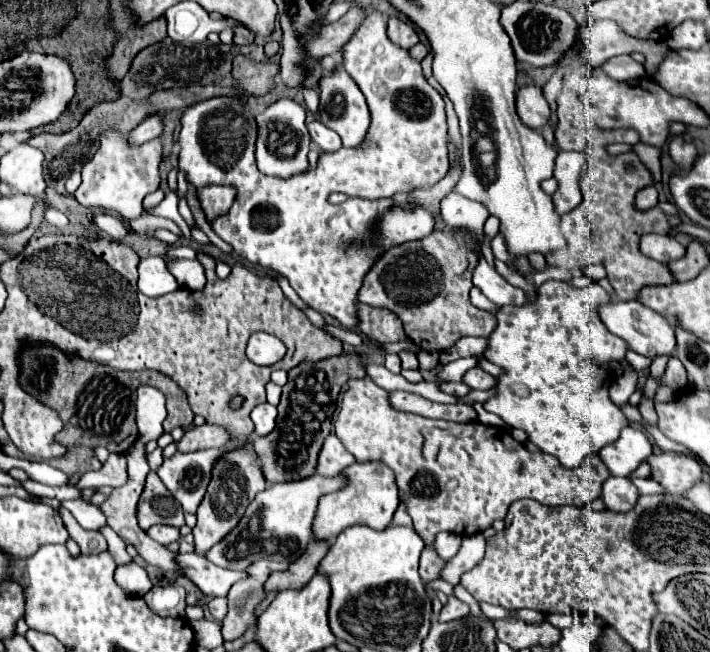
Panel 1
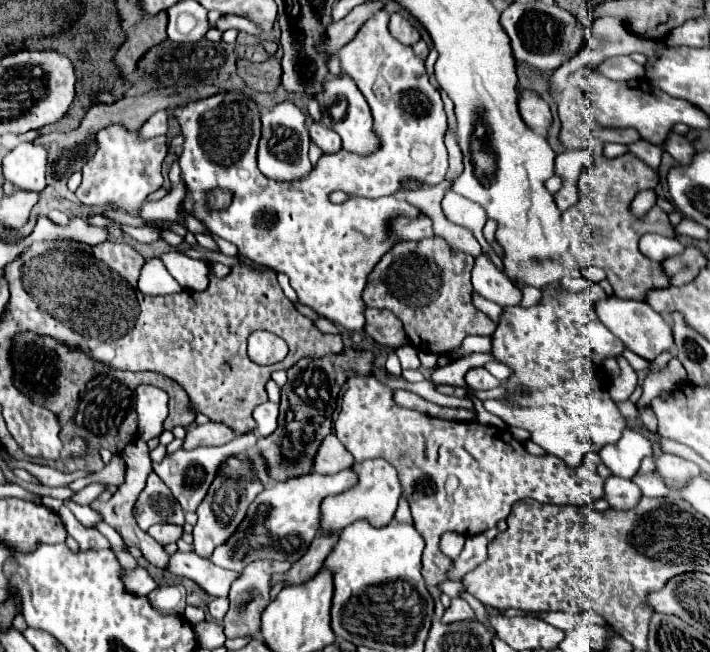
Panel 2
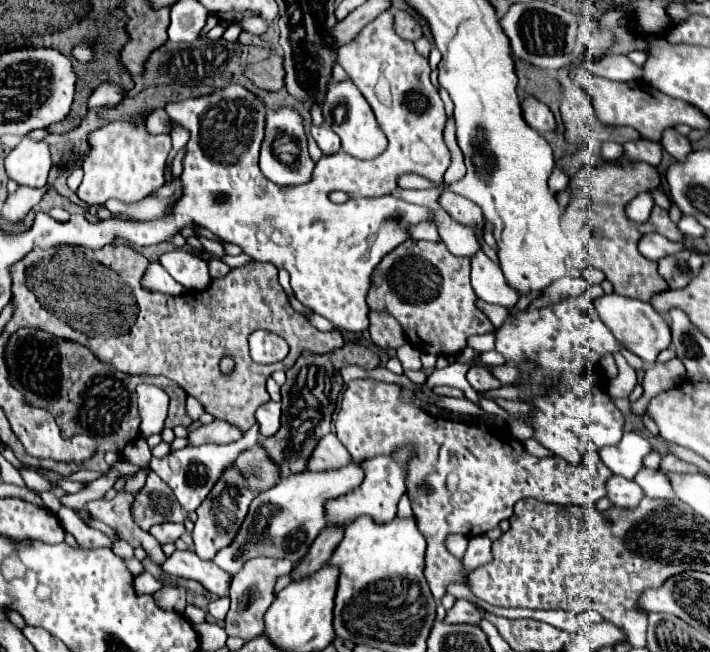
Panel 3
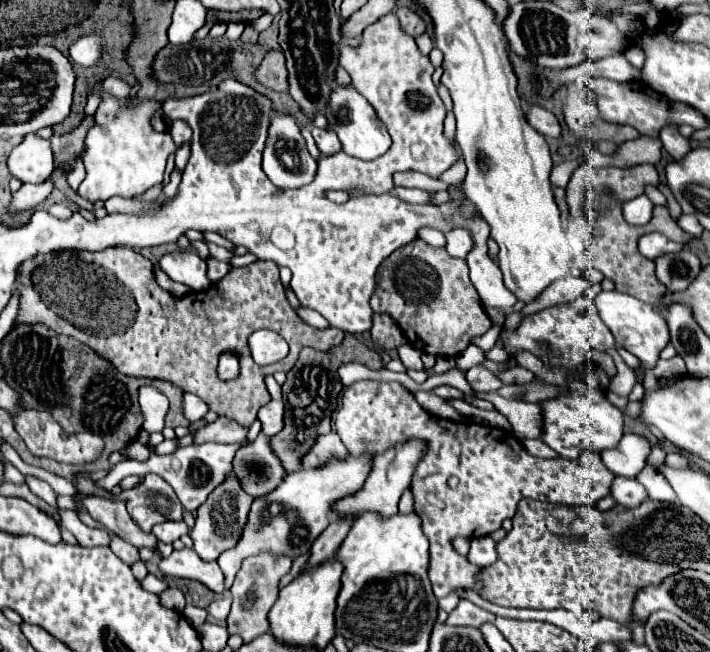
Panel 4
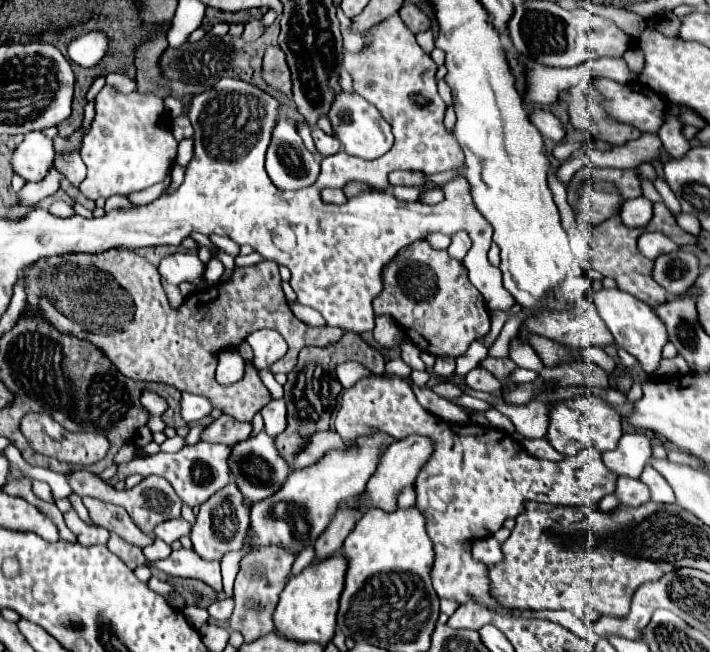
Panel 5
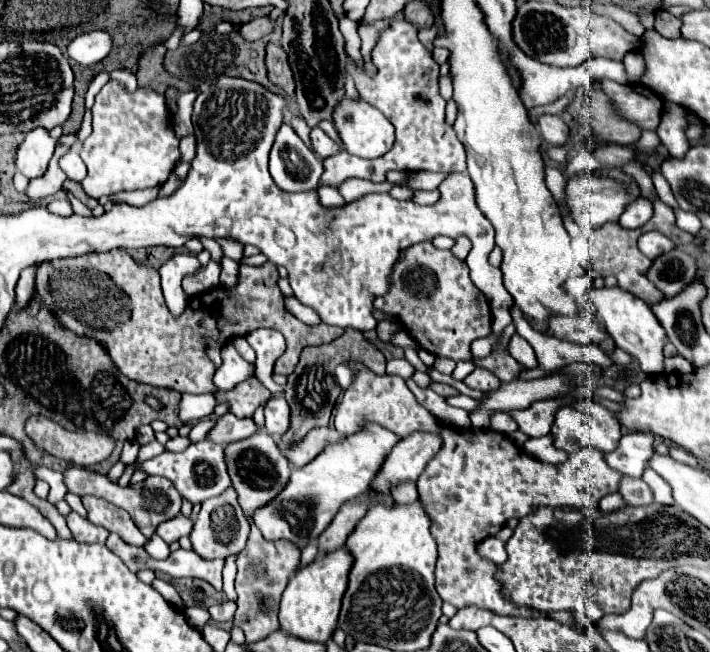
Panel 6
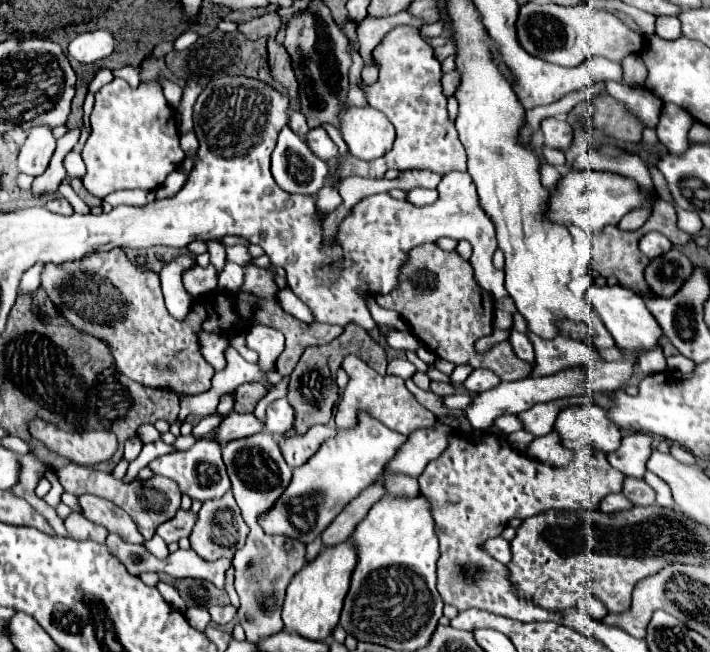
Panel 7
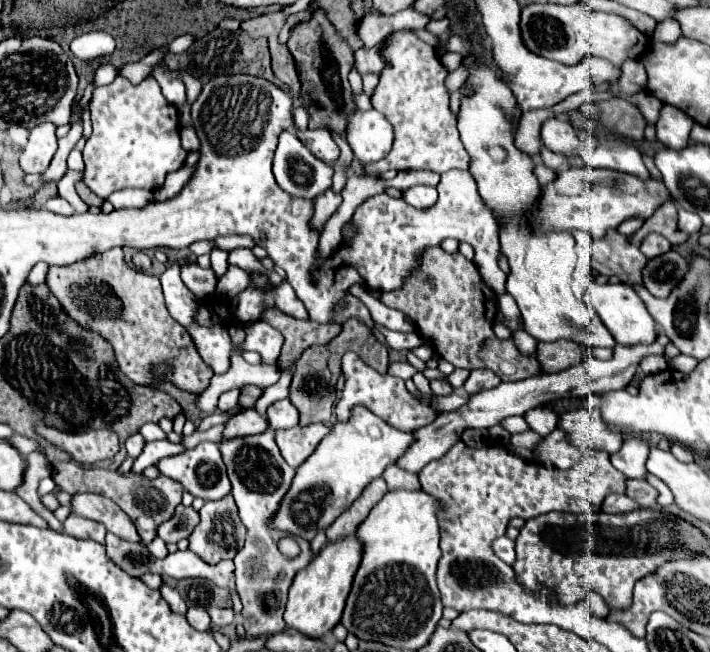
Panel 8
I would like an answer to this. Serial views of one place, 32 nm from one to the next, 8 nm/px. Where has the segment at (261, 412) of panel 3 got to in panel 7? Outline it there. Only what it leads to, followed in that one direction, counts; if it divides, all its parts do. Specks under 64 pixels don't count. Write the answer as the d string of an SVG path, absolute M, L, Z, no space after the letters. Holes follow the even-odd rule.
M286 398L276 400L266 410L266 430L270 430L274 436L278 436L292 428L294 418L296 418L296 414L292 412L292 406L288 404L288 400Z

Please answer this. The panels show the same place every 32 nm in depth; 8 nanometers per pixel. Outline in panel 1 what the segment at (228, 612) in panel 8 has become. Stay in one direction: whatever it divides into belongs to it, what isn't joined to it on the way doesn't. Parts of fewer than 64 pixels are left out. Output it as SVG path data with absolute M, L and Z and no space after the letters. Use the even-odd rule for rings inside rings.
M212 598L208 602L208 608L210 608L210 614L214 616L214 620L222 620L228 612L228 600L226 598Z

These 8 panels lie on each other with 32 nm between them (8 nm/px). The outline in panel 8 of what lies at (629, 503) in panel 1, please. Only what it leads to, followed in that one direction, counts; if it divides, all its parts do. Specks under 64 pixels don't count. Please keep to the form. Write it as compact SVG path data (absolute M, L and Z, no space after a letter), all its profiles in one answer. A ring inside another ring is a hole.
M628 480L626 486L626 496L636 500L640 506L654 506L658 498L658 490L648 482L648 480Z

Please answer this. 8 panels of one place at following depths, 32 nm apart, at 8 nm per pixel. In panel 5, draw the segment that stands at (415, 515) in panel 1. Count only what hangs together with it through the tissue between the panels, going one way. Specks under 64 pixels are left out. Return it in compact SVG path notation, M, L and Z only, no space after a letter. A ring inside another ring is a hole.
M366 376L360 378L352 388L344 390L342 394L342 404L340 410L336 414L334 420L336 432L342 436L344 442L352 442L356 436L368 436L372 432L372 428L380 428L382 432L394 436L396 440L402 440L410 434L426 434L436 442L436 450L432 454L432 458L424 464L422 472L418 474L414 486L416 486L416 504L418 508L422 508L422 514L426 516L428 522L428 534L434 542L436 548L436 560L434 560L434 568L432 568L432 584L434 590L440 598L450 598L456 600L458 604L464 602L476 602L488 608L504 608L510 610L502 604L498 604L498 600L492 596L490 590L490 578L488 578L488 570L490 566L476 560L470 552L470 548L464 548L466 544L470 546L474 540L492 536L496 530L502 528L506 518L516 518L520 512L524 512L524 504L526 502L544 502L544 504L552 504L552 506L572 506L572 508L580 508L580 506L590 506L590 508L598 508L600 498L604 498L608 494L608 486L610 492L614 492L616 488L616 472L610 472L606 468L606 464L602 462L602 452L598 452L596 448L584 448L578 452L578 456L570 456L562 462L548 462L548 460L540 460L530 456L522 444L518 444L514 438L510 438L510 434L494 430L490 426L482 428L482 426L458 426L458 424L448 424L440 418L436 418L434 414L430 414L428 410L424 410L414 392L410 390L410 386L406 384L406 380L394 376L394 378L384 378L384 376Z

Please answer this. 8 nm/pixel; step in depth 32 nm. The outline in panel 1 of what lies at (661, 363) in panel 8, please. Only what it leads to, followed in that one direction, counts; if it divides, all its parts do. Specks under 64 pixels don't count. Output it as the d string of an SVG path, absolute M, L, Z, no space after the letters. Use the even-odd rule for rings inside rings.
M630 300L630 302L608 302L602 304L598 308L600 318L605 324L606 328L616 334L618 338L622 338L630 350L648 356L648 358L656 358L662 354L672 354L674 346L676 346L676 338L674 338L674 326L660 316L658 312L650 310L648 306L640 304L638 300Z

